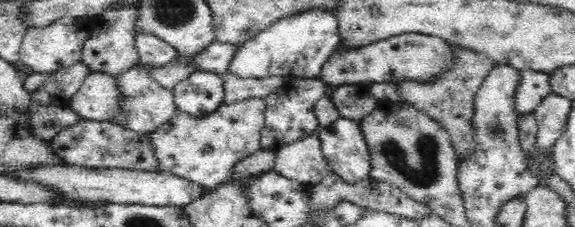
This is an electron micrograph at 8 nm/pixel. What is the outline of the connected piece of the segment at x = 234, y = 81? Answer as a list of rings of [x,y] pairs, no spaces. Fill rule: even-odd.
[[[225,72],[221,76],[225,88],[224,103],[227,105],[246,99],[266,98],[277,91],[286,79],[283,76],[271,76],[263,80],[243,80],[241,77],[230,75],[229,72]]]

